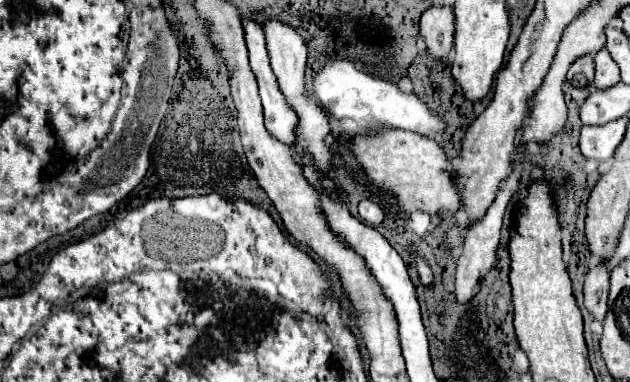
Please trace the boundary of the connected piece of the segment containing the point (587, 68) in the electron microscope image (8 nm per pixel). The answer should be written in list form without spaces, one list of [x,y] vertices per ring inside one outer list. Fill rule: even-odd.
[[[590,54],[576,58],[566,74],[566,82],[570,84],[570,96],[582,104],[594,92],[594,58]]]

